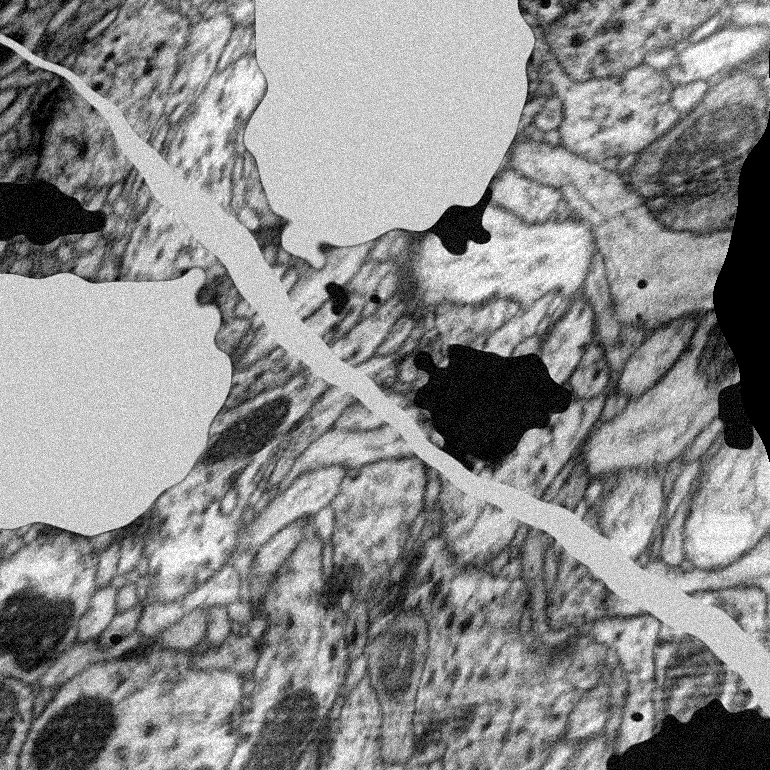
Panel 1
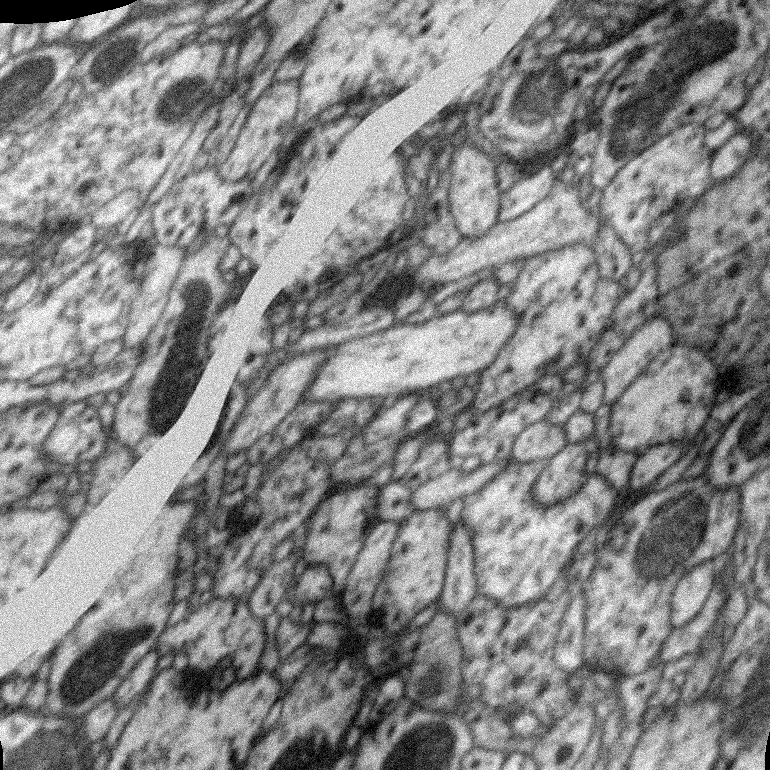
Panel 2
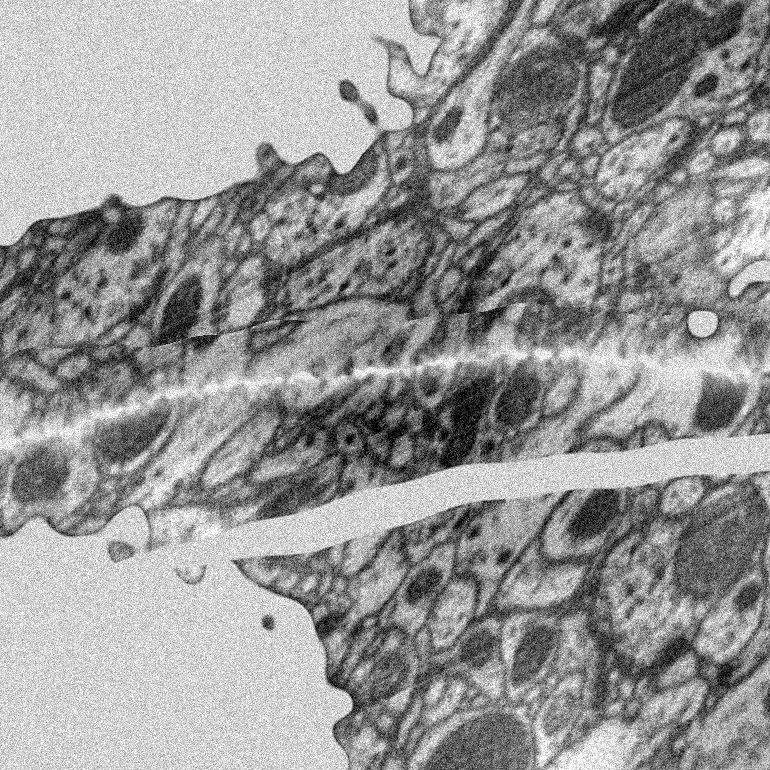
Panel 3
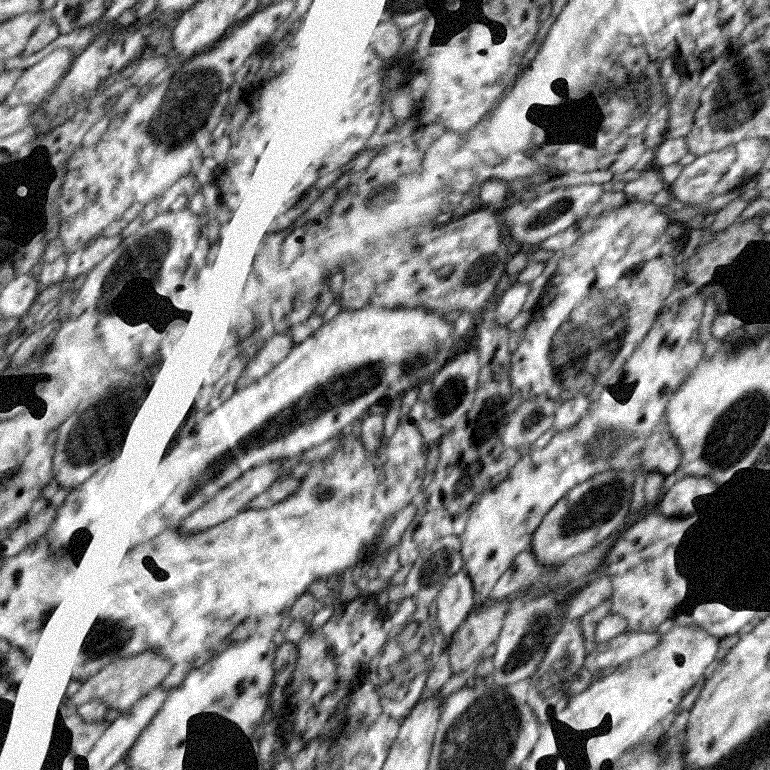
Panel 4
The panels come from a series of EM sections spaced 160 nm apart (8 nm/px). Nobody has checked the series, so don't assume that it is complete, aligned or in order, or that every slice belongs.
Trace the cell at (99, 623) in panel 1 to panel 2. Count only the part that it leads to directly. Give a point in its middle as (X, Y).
(139, 678)

